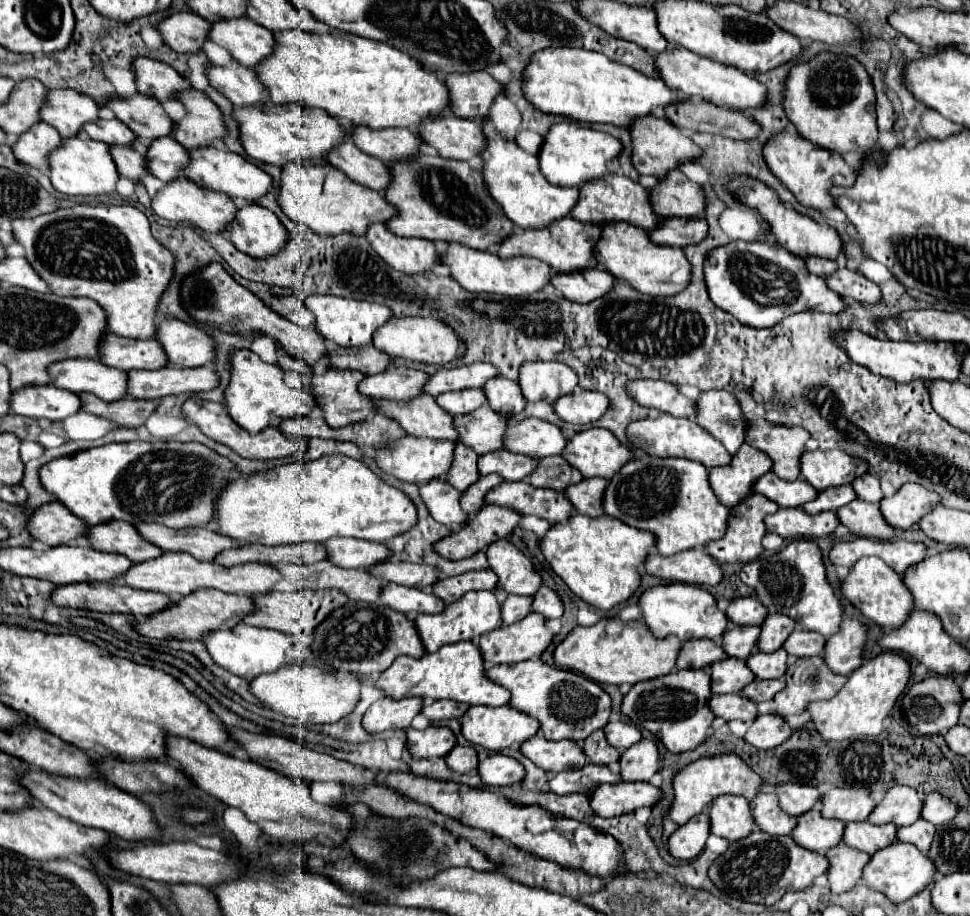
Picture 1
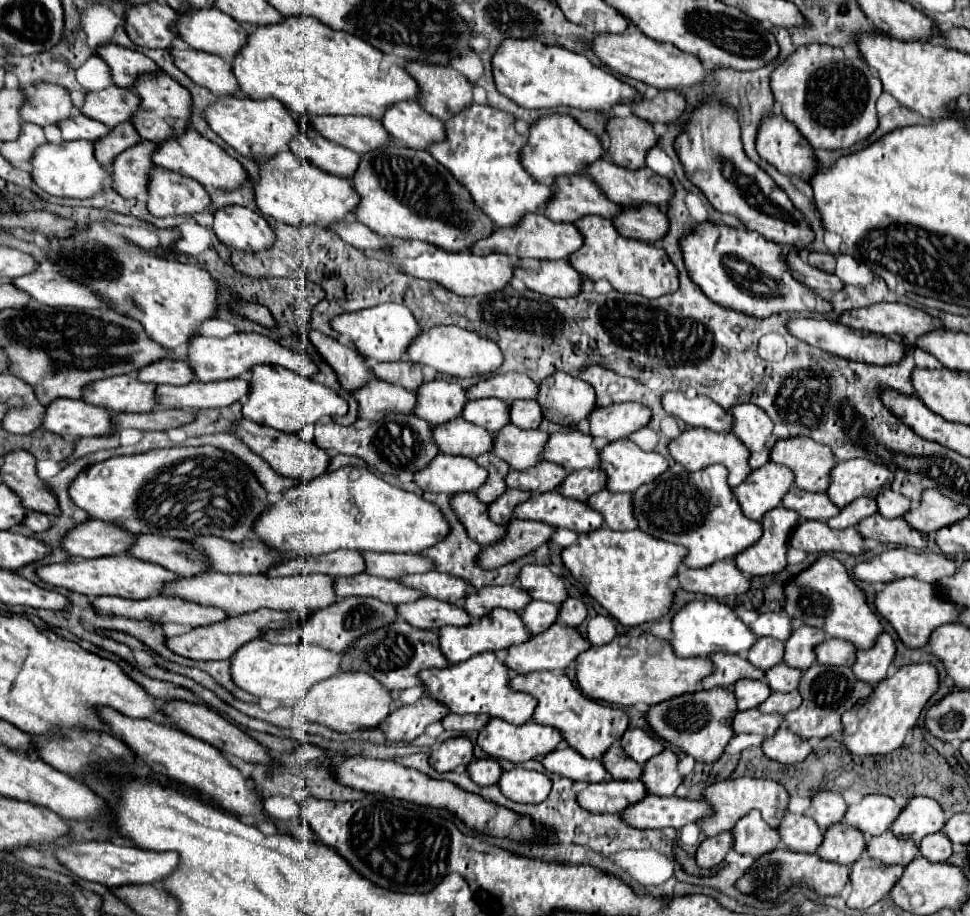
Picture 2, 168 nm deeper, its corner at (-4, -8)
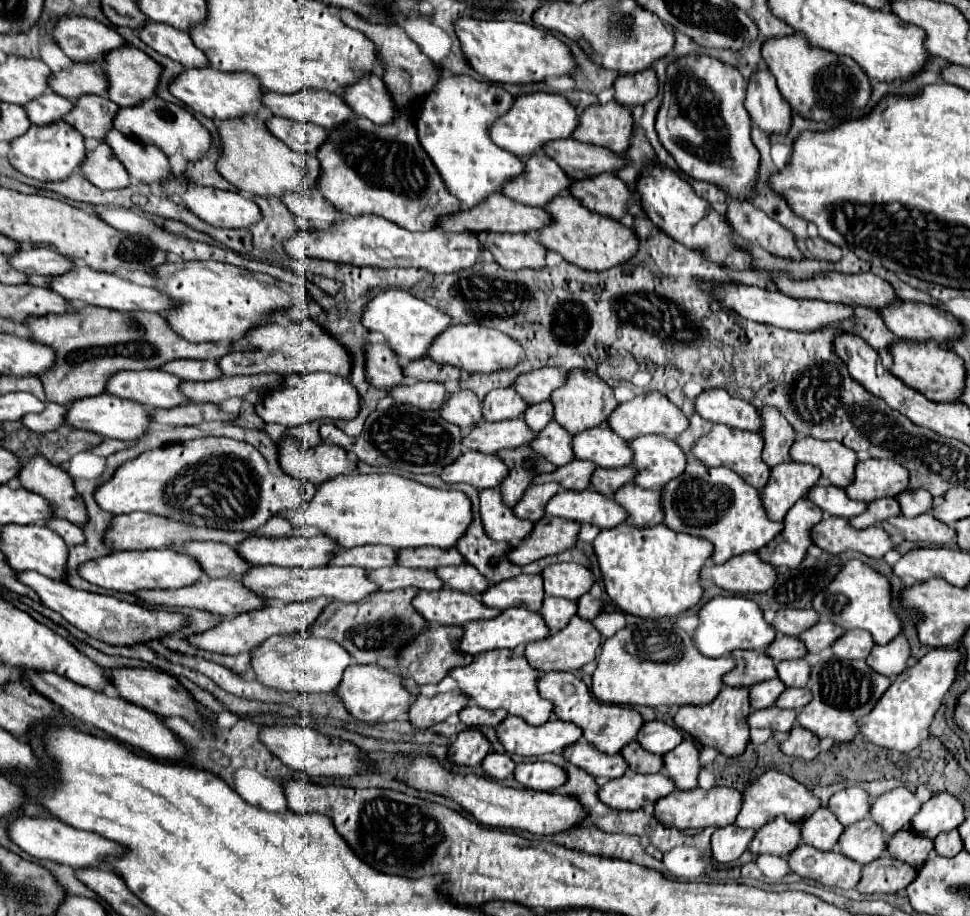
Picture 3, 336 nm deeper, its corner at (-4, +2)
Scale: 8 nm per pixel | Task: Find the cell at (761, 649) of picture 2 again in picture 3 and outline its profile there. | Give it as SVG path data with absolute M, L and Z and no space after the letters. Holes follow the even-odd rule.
M776 635L776 639L766 647L766 653L772 655L774 661L784 661L784 659L796 659L804 657L804 645L800 643L798 637L788 637L788 635Z

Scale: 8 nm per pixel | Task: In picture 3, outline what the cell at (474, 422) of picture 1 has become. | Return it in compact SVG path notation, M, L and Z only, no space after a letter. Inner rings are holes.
M550 421L548 427L544 427L544 431L536 433L528 447L558 467L568 463L568 459L574 459L570 439L572 435L568 431L564 431L556 421Z

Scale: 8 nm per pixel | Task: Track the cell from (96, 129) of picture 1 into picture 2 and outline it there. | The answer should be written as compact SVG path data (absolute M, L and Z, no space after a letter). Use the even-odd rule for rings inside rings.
M78 113L76 117L70 117L68 121L60 121L58 129L60 129L64 141L72 141L72 139L96 141L96 139L104 137L110 131L104 123L94 121L90 117L84 117L82 113Z

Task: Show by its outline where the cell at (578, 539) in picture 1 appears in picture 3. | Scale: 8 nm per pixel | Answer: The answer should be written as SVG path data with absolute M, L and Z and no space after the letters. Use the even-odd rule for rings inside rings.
M622 523L612 529L602 529L592 547L606 593L624 613L646 619L674 617L694 607L702 597L698 573L712 553L712 543L706 539L676 533L666 525L638 529Z

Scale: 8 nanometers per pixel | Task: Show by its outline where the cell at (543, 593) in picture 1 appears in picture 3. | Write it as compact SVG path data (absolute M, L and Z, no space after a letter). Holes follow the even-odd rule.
M584 593L576 603L578 603L578 617L588 619L588 621L592 621L602 611L602 601L590 593Z

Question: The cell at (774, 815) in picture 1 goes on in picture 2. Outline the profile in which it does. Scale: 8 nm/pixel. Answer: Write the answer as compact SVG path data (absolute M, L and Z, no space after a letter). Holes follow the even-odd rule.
M786 813L778 833L782 843L790 851L800 851L800 853L816 853L824 841L824 835L816 825L816 821L806 815Z

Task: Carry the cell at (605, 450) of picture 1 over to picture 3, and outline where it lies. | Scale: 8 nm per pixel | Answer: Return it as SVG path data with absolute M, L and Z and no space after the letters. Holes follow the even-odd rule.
M640 435L628 443L632 449L632 467L636 469L634 485L660 489L674 475L684 473L686 457L682 449L660 435Z

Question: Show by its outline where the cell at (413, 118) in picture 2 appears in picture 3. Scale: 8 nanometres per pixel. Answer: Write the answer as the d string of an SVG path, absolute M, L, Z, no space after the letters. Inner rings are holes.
M368 75L364 83L356 83L356 87L344 95L344 101L360 117L366 117L376 125L392 123L396 119L396 105L382 75Z

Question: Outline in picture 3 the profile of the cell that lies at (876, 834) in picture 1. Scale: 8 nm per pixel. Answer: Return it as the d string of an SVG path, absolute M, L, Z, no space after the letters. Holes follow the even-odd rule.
M896 831L888 843L886 843L886 851L888 855L892 855L894 859L900 859L912 867L920 867L932 853L932 839L916 835L914 831Z

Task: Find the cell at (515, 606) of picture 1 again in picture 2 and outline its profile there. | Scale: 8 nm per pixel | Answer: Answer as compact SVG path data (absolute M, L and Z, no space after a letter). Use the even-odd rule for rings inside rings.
M532 601L522 613L522 621L532 631L532 635L538 635L538 633L544 633L550 625L558 621L558 613L560 613L560 605Z

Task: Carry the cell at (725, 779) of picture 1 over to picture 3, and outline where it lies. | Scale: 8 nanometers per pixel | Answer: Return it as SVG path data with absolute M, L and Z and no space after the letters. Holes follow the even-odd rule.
M766 771L764 775L760 775L756 781L748 783L742 791L742 809L734 821L736 827L750 827L750 829L758 829L762 827L768 819L776 817L776 815L784 815L788 821L802 821L806 819L812 811L816 811L816 807L820 807L818 797L810 795L810 791L798 783L796 779L792 779L786 773L780 771Z

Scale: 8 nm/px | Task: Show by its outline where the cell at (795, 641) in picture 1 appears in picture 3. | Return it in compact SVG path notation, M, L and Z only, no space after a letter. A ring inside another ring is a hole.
M850 629L832 643L832 653L840 659L866 659L874 647L872 637L864 629Z

